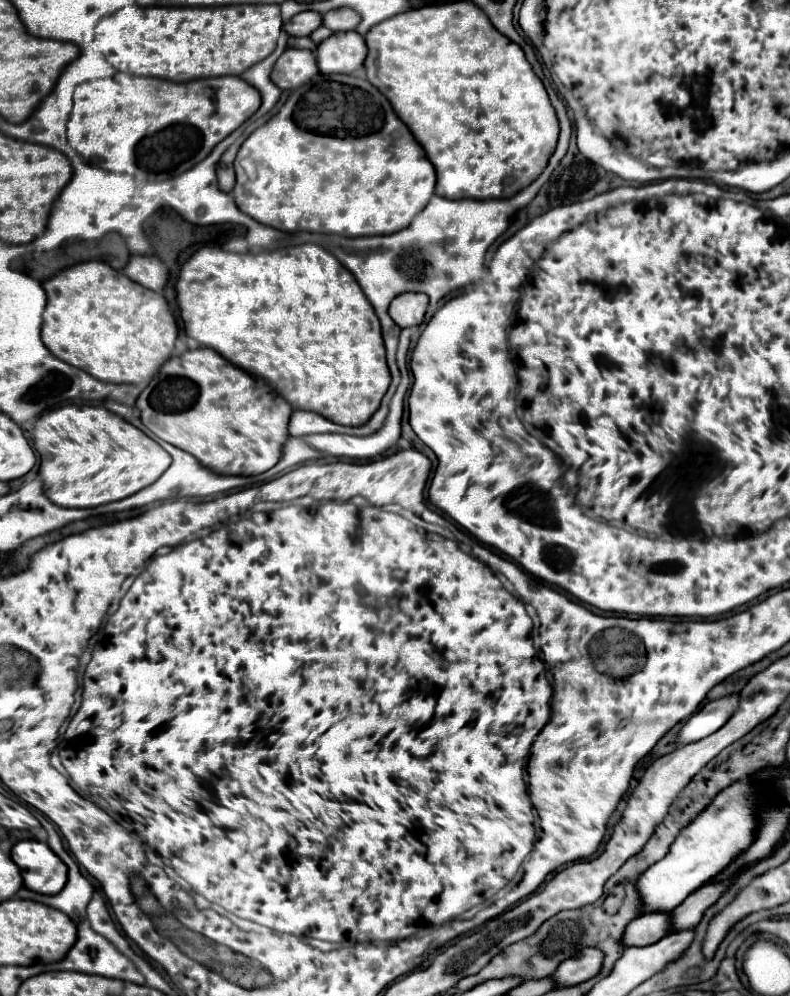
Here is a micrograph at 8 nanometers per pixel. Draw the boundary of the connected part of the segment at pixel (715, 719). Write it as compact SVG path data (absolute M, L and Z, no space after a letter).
M731 693L707 703L701 711L697 711L691 719L687 719L687 723L679 733L679 745L699 741L721 729L727 723L727 719L731 719L731 715L739 709L739 699L741 699L739 693Z

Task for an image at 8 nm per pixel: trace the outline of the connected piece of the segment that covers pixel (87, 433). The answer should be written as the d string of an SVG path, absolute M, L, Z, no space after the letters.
M65 405L41 415L33 429L33 445L41 457L39 477L43 481L45 495L61 507L85 509L125 499L127 495L155 483L171 465L171 455L159 443L119 415L95 405Z

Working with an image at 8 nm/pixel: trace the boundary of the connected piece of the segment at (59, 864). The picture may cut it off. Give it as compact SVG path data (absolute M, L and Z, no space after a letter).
M25 839L11 849L11 859L19 865L27 889L41 895L57 895L67 883L65 863L47 847L47 843Z

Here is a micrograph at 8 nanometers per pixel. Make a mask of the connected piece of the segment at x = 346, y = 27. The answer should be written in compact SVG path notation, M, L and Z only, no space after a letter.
M339 7L339 9L333 9L323 15L323 25L335 33L353 31L359 25L359 21L361 21L361 17L349 7Z

